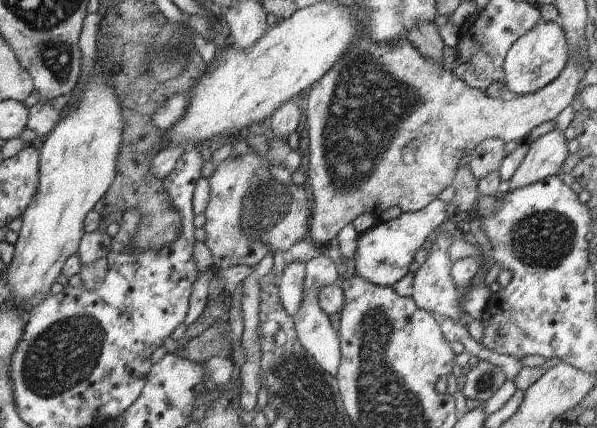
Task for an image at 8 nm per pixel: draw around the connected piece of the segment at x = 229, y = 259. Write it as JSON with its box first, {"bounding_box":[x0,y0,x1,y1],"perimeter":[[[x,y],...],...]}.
{"bounding_box":[203,132,302,270],"perimeter":[[[270,132],[267,133],[267,135],[268,134],[270,134],[271,139],[266,140],[266,145],[268,146],[266,152],[255,154],[253,150],[250,149],[246,155],[236,155],[233,153],[226,158],[224,162],[218,165],[214,175],[208,179],[211,189],[211,196],[208,207],[206,208],[204,214],[204,218],[206,218],[206,222],[204,222],[203,227],[204,232],[206,232],[206,240],[204,240],[204,244],[212,253],[214,267],[218,270],[221,268],[228,269],[236,265],[247,265],[249,267],[254,267],[270,253],[270,248],[268,248],[268,246],[264,246],[260,238],[257,238],[256,236],[248,236],[248,234],[242,230],[242,224],[240,224],[240,220],[242,220],[244,196],[248,196],[248,194],[250,194],[250,188],[254,188],[254,186],[258,186],[258,184],[262,184],[262,182],[270,182],[270,180],[274,180],[271,172],[273,164],[288,169],[288,172],[292,174],[295,172],[295,170],[300,168],[302,163],[298,150],[291,148],[288,145],[287,140],[282,140],[282,138],[278,138],[276,134],[272,135]]]}

